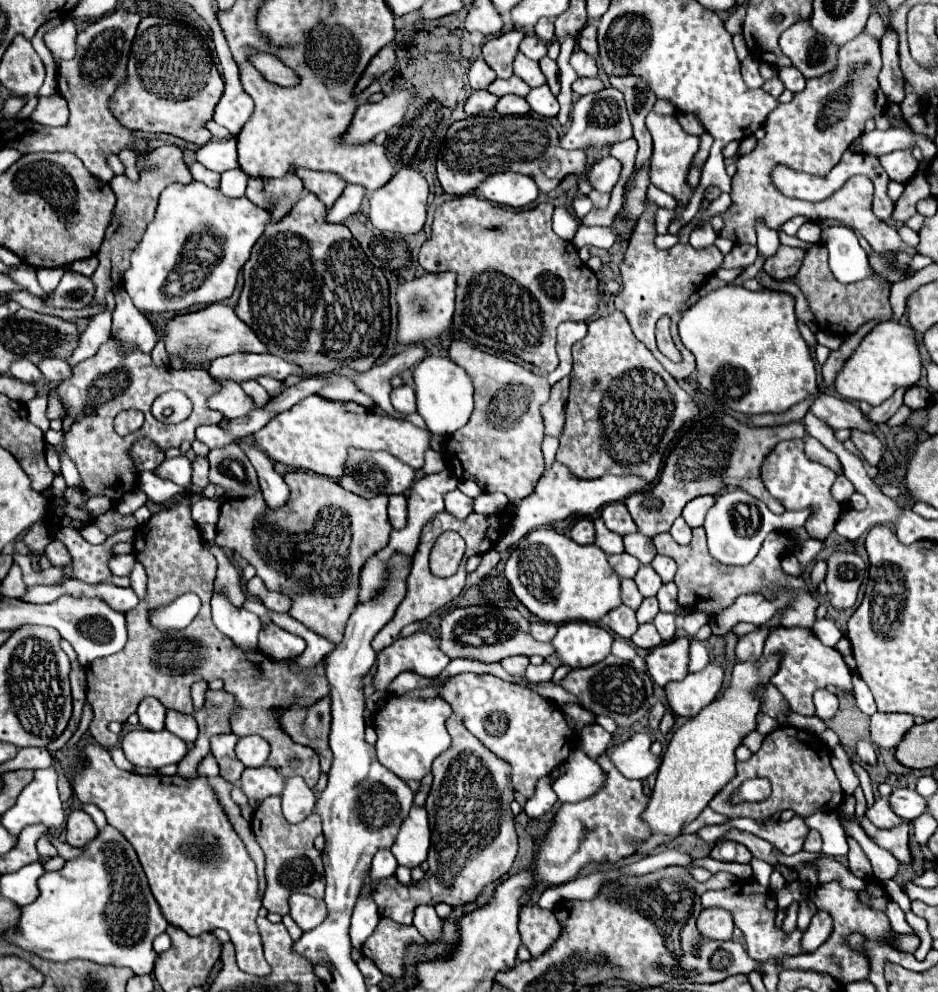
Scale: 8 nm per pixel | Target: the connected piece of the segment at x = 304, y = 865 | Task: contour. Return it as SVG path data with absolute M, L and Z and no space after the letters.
M273 796L273 798L265 798L261 806L255 810L251 826L267 858L265 864L267 890L263 896L263 906L269 912L277 912L283 916L289 912L287 898L293 892L301 892L313 898L323 898L323 888L325 888L323 862L321 862L321 854L313 846L313 840L321 834L321 818L313 812L301 824L289 824L281 814L279 796Z

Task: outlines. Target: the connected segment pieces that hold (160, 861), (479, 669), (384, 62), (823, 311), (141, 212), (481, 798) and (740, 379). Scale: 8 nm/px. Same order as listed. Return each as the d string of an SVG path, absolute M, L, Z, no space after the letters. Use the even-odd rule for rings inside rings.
M87 744L81 752L83 766L75 772L73 790L81 804L99 806L107 822L117 828L129 844L135 848L139 862L147 874L153 896L157 898L161 912L171 926L185 930L189 936L199 936L215 928L229 932L237 954L237 966L255 976L267 976L269 964L263 958L261 938L257 932L257 912L261 908L261 896L257 894L255 862L249 858L241 838L235 834L223 808L219 806L207 778L185 780L181 776L141 776L119 770L109 756L109 750L97 744Z
M457 658L457 660L451 660L449 664L447 664L447 668L441 672L441 680L447 676L447 678L451 678L451 676L455 676L455 674L463 674L463 672L475 672L475 674L493 674L493 676L499 676L499 678L503 678L503 680L507 680L507 682L515 682L515 680L519 680L519 676L511 676L511 674L507 674L503 668L501 668L501 664L497 662L497 664L483 664L483 662L477 662L477 660L465 660L465 658Z
M385 46L383 50L379 50L375 56L373 56L373 60L369 62L369 66L365 68L365 72L363 72L363 76L359 78L359 82L355 84L355 94L359 94L359 92L363 92L375 78L379 78L383 72L387 72L387 70L391 70L395 66L395 50L393 50L393 46Z
M815 244L813 248L807 250L807 256L801 264L797 278L789 278L789 280L783 281L793 282L801 288L803 296L809 302L809 310L815 316L815 324L823 332L837 334L837 336L849 336L849 334L855 334L867 322L881 324L881 322L893 320L893 312L889 306L889 288L881 288L881 284L875 282L873 278L861 280L855 284L841 284L829 272L827 252L825 252L823 244Z
M161 146L155 148L151 152L145 154L145 160L151 164L151 168L143 168L139 172L139 180L133 182L129 180L125 174L115 176L109 186L113 188L115 196L117 196L117 204L113 210L113 218L111 224L105 230L105 240L99 248L99 268L95 270L95 274L91 276L93 284L95 284L95 302L97 304L105 304L105 296L107 292L115 294L121 284L123 284L123 274L129 268L129 256L133 252L133 248L137 248L137 244L141 242L141 236L147 228L147 224L153 220L155 214L155 206L157 206L157 198L163 192L165 186L169 186L169 182L181 182L187 184L193 180L185 160L183 160L183 152L177 146Z
M457 718L447 720L447 730L453 742L449 752L443 752L433 762L433 786L425 804L431 826L429 870L425 878L415 882L413 886L403 886L395 876L375 886L375 902L379 906L379 914L393 918L399 924L411 924L413 908L419 904L433 906L437 902L447 902L451 906L459 906L475 900L483 886L501 878L511 868L517 854L517 834L513 826L513 812L509 806L515 794L509 780L509 764L505 764L505 760L501 760L499 756L493 756L493 752L489 752L489 748L485 748L485 744L481 744L481 740L477 740Z
M723 286L709 292L697 304L693 304L679 322L679 336L687 350L693 352L697 360L697 382L703 390L711 392L721 402L727 402L731 410L743 414L781 414L791 406L809 400L811 408L819 420L829 424L829 428L861 428L863 432L873 432L873 426L863 418L861 410L837 396L827 396L817 386L815 362L809 346L805 344L795 318L795 300L791 294L777 292L749 292L743 286Z

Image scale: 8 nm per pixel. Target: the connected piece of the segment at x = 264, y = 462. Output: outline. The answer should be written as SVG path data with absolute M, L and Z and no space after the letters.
M239 442L239 446L245 450L245 454L249 456L251 464L259 474L259 484L261 484L261 494L265 504L273 510L285 506L289 500L289 486L285 484L283 476L275 472L273 462L267 458L267 454L245 442Z

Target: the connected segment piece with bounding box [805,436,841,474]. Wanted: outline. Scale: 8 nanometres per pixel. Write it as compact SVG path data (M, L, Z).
M813 436L805 438L805 456L809 456L811 460L835 470L837 474L841 474L841 464L837 460L837 456L833 456L833 452L829 452L819 440L813 440Z

